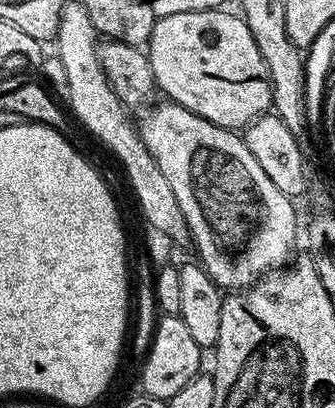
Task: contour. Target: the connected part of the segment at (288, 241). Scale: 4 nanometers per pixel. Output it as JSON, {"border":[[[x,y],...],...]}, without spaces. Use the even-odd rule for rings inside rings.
{"border":[[[156,103],[146,113],[148,116],[138,121],[139,136],[149,154],[153,154],[157,166],[161,166],[161,174],[165,174],[173,194],[177,194],[177,206],[181,206],[181,214],[185,214],[185,222],[191,231],[191,244],[199,251],[198,263],[221,290],[246,290],[267,272],[284,267],[296,251],[292,197],[281,194],[281,190],[273,186],[257,158],[249,154],[249,146],[245,146],[238,131],[217,126],[180,104],[162,103]]]}

